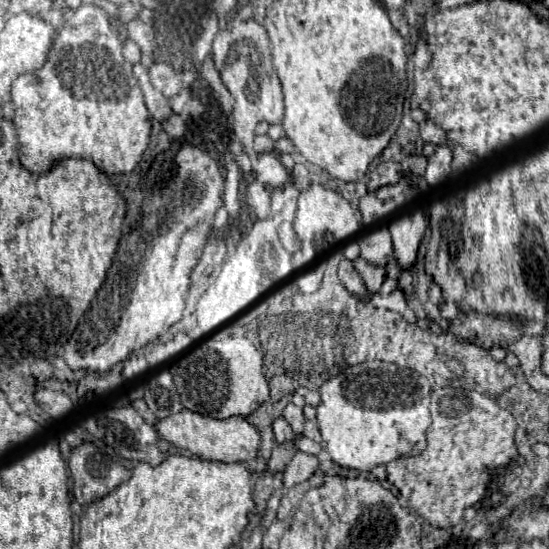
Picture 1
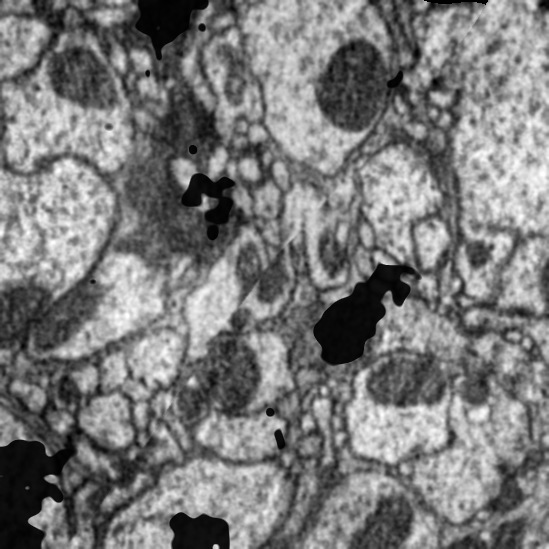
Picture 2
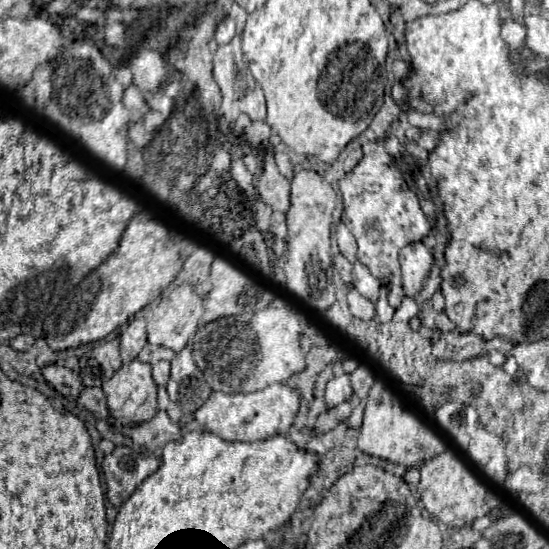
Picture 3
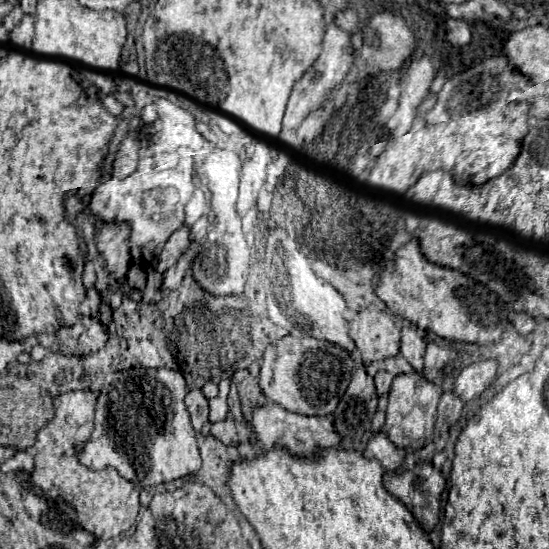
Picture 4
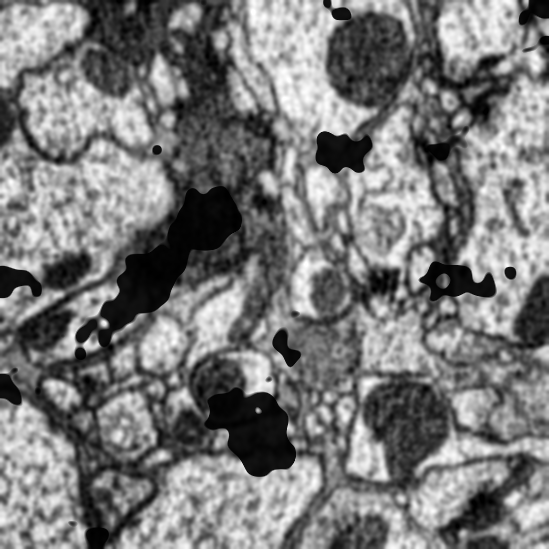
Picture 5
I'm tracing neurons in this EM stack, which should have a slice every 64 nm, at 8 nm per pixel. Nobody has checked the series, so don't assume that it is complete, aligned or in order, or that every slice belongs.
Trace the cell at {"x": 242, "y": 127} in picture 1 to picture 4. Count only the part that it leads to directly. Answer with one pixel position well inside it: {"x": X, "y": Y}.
{"x": 312, "y": 90}

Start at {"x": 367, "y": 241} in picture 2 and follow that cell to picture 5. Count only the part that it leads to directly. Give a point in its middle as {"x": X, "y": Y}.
{"x": 343, "y": 221}

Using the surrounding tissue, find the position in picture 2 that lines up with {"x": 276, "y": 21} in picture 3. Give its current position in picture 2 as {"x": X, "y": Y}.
{"x": 273, "y": 17}

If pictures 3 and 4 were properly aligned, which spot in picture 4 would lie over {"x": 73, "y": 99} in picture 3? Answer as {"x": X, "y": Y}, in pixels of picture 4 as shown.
{"x": 485, "y": 98}

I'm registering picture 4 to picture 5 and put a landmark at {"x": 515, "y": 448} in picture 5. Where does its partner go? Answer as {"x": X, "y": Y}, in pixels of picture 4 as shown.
{"x": 31, "y": 453}

